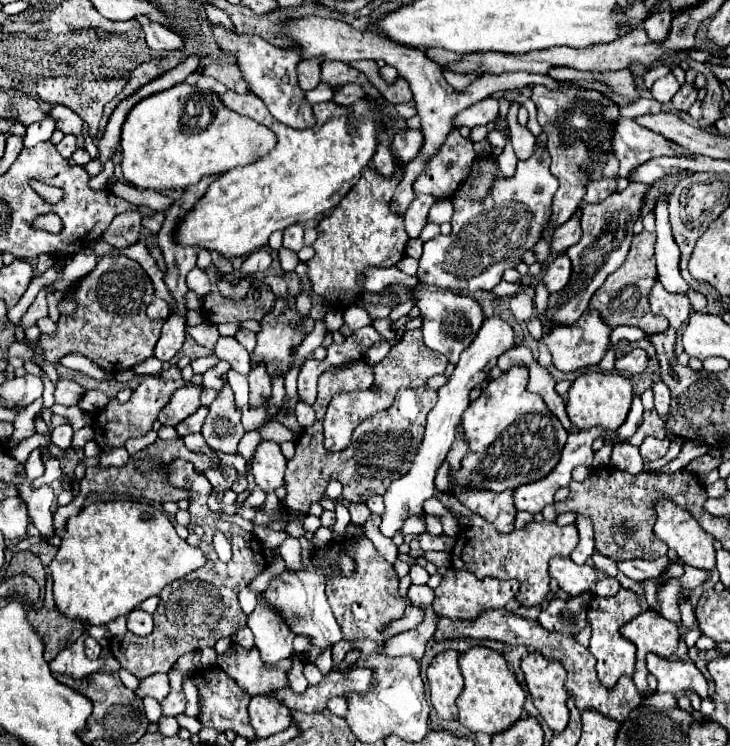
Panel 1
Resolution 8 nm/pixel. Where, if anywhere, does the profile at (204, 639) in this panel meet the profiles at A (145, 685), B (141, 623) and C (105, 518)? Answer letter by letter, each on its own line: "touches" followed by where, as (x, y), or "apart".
A: touches (154, 674)
B: touches (146, 634)
C: touches (188, 572)

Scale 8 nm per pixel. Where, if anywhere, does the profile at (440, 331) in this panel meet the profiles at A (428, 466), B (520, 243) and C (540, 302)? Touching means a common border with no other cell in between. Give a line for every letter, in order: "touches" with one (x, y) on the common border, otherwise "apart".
A: touches (470, 342)
B: touches (440, 288)
C: apart

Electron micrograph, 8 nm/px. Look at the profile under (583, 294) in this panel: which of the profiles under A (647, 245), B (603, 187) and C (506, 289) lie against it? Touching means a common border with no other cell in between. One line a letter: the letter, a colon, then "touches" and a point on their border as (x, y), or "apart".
A: touches (611, 273)
B: touches (603, 199)
C: apart

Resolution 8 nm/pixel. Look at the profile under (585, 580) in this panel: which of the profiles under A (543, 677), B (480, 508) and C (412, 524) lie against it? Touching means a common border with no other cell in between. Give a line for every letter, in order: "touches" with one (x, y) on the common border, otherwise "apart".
A: apart
B: apart
C: apart

